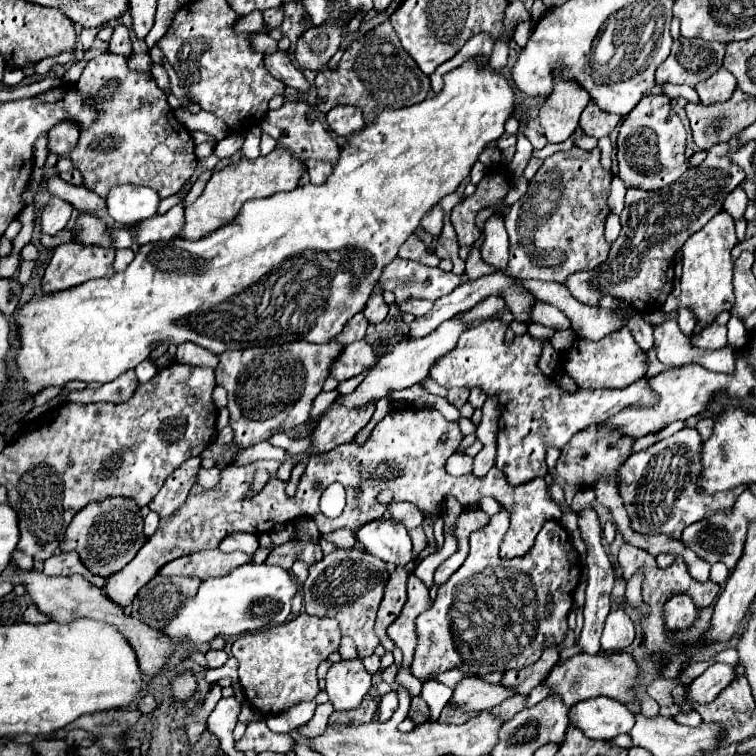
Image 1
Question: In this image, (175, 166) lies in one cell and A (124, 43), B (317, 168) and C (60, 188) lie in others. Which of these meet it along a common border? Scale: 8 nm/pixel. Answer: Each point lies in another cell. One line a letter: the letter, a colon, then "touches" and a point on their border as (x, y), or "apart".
A: touches (116, 54)
B: apart
C: touches (93, 191)

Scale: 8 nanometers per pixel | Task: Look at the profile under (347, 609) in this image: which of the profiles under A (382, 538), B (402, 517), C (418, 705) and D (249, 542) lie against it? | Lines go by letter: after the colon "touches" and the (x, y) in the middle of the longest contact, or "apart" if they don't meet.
A: touches (377, 557)
B: apart
C: apart
D: apart

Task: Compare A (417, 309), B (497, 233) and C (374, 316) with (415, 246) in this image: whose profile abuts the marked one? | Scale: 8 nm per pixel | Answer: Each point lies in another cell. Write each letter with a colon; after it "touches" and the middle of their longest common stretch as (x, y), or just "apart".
A: apart
B: apart
C: apart

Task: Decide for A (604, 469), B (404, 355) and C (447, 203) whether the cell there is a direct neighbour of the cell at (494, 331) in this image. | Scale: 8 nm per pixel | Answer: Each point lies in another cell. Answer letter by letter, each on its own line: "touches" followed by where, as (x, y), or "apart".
A: touches (579, 431)
B: touches (455, 345)
C: apart

